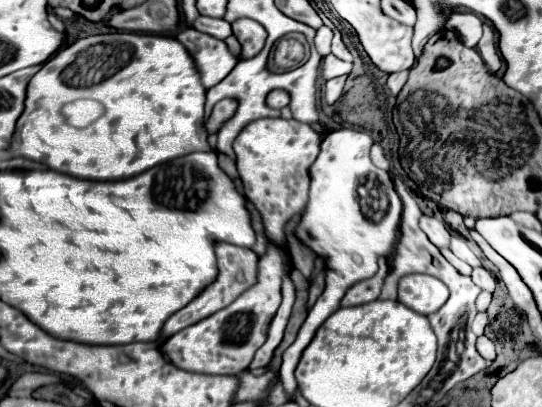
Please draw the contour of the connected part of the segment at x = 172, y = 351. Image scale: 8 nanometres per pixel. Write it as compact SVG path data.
M270 249L258 261L258 281L250 289L246 289L236 301L232 301L222 311L178 331L170 339L166 339L160 347L162 355L168 357L172 365L190 373L206 373L206 375L236 375L246 371L256 349L266 341L268 325L276 315L282 295L280 283L284 273L284 259L276 249Z

